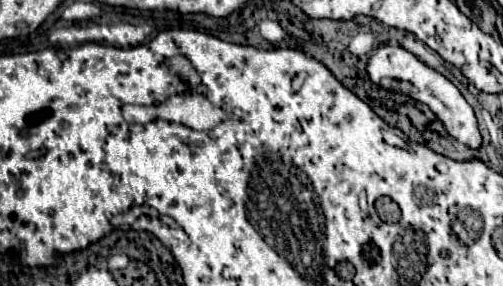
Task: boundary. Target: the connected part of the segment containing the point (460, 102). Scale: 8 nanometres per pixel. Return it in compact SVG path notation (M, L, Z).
M380 44L368 58L366 72L370 80L386 90L392 90L392 86L398 86L398 90L418 102L430 107L436 114L436 118L444 124L446 132L456 138L458 142L464 142L470 148L480 148L482 136L478 128L477 118L472 107L465 100L460 90L448 78L444 78L440 72L428 68L422 60L418 60L412 52L404 50L402 46L390 46Z

